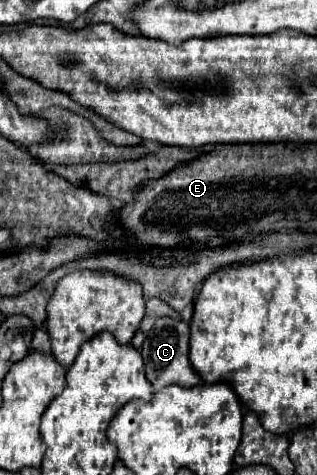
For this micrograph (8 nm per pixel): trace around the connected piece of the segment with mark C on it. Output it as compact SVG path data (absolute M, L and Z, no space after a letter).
M159 318L141 346L141 358L145 364L147 380L151 382L155 392L159 392L161 388L165 388L169 384L197 386L201 382L201 378L195 374L195 370L191 368L191 362L189 362L189 324L183 320Z

